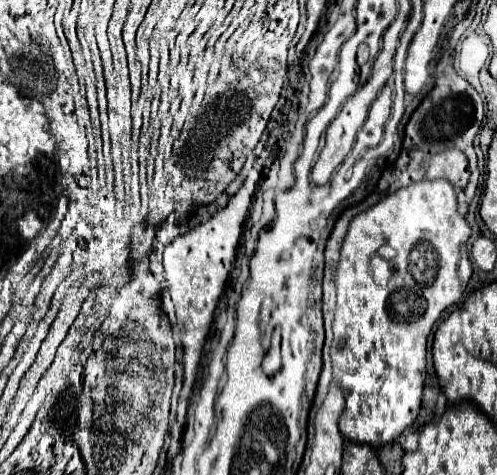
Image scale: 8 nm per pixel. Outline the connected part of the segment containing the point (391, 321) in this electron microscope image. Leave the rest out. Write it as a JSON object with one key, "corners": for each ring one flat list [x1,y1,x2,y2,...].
{"corners":[[435,179,435,181,421,181,415,185,409,185,405,189,399,189,393,195,387,195,379,203,375,203,371,209,359,213,353,217,345,243,341,247,341,261,337,267,335,275,335,285,337,285,337,307,335,307,335,319,333,319,333,343,331,343,331,361,333,361,333,377,341,385,341,391,345,395,345,411,339,421,341,435,351,441,351,443,367,443,371,447,387,445,395,441,419,415,421,407,421,397,423,397,423,387,425,387,425,377,427,377,427,337,433,329,433,323,441,317,441,313,457,303,463,297,463,291,467,287,467,281,471,277,471,261,467,255,467,239,471,235,471,229,465,219,459,217,457,213,457,195,453,191,453,185,445,179]]}

